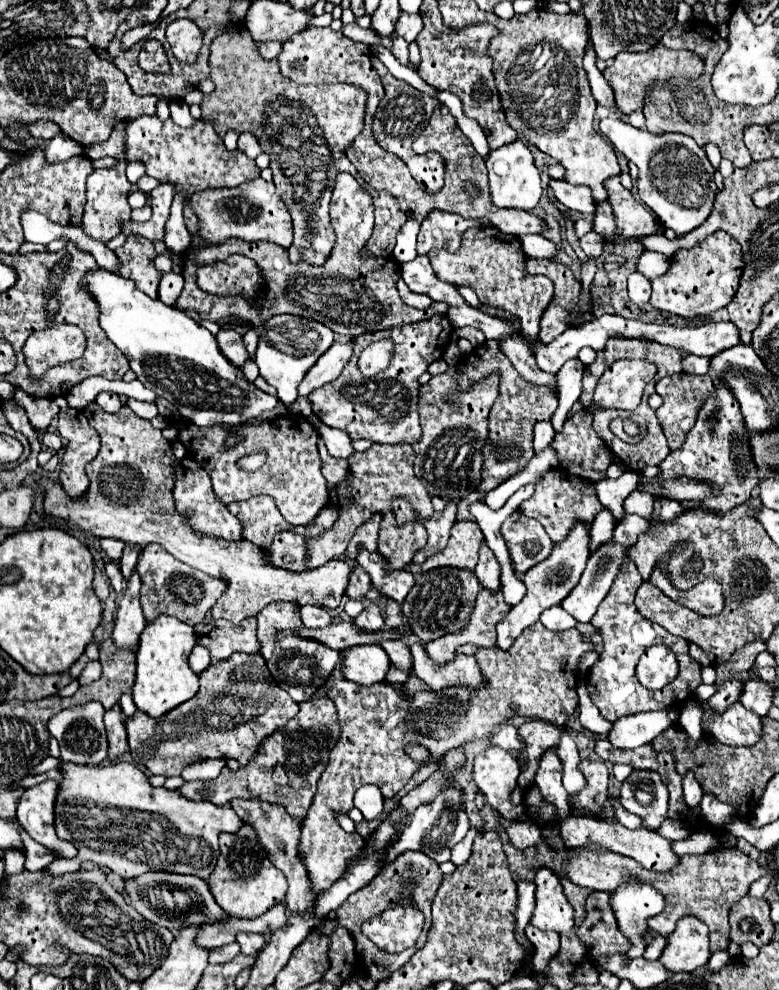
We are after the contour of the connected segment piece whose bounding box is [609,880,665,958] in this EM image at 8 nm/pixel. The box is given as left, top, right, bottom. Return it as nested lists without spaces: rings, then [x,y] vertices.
[[[629,880],[623,882],[617,890],[611,892],[609,904],[613,914],[617,916],[617,924],[621,932],[625,932],[631,948],[627,952],[629,958],[637,958],[645,954],[645,932],[649,932],[647,920],[661,914],[665,908],[665,898],[651,884]]]

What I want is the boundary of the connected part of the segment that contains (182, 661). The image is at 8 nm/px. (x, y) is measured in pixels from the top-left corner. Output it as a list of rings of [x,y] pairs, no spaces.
[[[161,614],[157,620],[145,626],[137,646],[137,678],[133,684],[133,702],[141,712],[151,718],[159,718],[195,696],[199,688],[199,676],[193,674],[187,664],[195,640],[193,628],[171,616]]]

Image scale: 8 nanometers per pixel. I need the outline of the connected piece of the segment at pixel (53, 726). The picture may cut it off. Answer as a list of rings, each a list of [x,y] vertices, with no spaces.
[[[87,702],[83,706],[73,706],[73,708],[59,712],[47,722],[51,736],[59,742],[63,762],[97,766],[103,760],[107,760],[109,742],[107,742],[107,734],[105,734],[103,714],[105,714],[105,708],[101,706],[101,702]]]

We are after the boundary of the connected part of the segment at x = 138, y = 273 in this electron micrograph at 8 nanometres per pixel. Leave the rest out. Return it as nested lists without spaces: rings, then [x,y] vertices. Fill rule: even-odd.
[[[127,236],[125,244],[119,246],[115,254],[119,258],[119,274],[131,278],[149,298],[157,298],[157,284],[161,274],[153,264],[157,254],[151,240],[145,240],[143,236]]]

